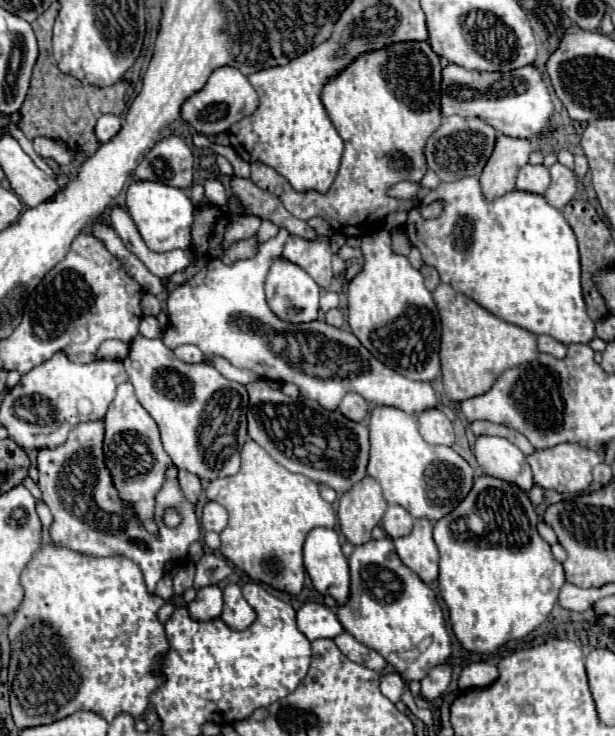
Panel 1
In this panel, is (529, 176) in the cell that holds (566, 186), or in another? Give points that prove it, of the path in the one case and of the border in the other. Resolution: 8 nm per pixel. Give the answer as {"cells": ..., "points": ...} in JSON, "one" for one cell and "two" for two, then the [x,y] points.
{"cells":"two","points":[[543,195],[545,193],[545,190],[547,190],[547,188],[549,187],[551,181],[549,169]]}

